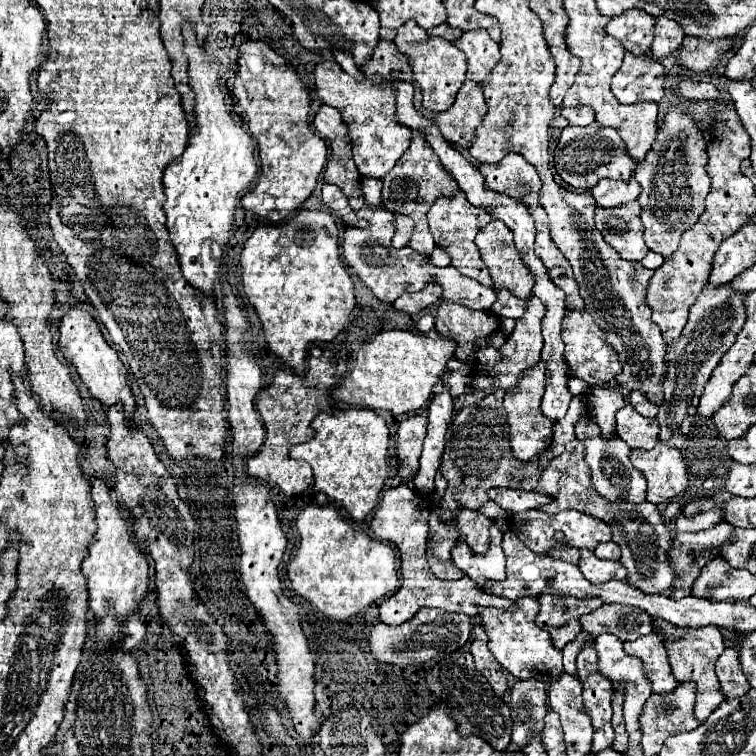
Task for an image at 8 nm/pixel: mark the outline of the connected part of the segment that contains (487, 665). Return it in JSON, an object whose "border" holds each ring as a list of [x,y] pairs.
{"border":[[[480,625],[474,627],[474,641],[470,645],[470,653],[474,657],[476,669],[488,679],[488,683],[492,685],[496,695],[504,695],[508,691],[508,679],[500,677],[502,669],[500,663],[496,661],[496,657],[492,657],[492,651],[488,649],[488,641],[486,641],[486,633]]]}

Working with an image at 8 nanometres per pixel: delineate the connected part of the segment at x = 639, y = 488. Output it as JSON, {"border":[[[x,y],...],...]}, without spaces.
{"border":[[[584,415],[578,423],[576,423],[576,437],[580,441],[584,441],[586,447],[586,463],[592,469],[592,483],[594,489],[598,491],[598,495],[602,495],[606,501],[614,503],[614,501],[628,501],[628,503],[644,503],[646,499],[646,481],[644,475],[632,467],[628,453],[630,447],[624,445],[624,441],[620,441],[620,437],[604,443],[600,441],[600,427],[596,423],[592,423],[592,419],[588,415]]]}

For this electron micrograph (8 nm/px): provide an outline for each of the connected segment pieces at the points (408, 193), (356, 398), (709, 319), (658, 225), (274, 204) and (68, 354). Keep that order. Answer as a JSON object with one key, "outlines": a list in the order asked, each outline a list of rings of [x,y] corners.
{"outlines":[[[[416,131],[412,133],[412,143],[406,149],[406,153],[396,161],[392,171],[386,177],[382,177],[382,181],[384,181],[384,187],[382,187],[384,207],[394,213],[406,213],[408,217],[414,219],[416,227],[414,227],[414,233],[410,239],[410,247],[422,255],[430,255],[436,245],[434,245],[432,233],[426,227],[426,213],[432,207],[432,203],[436,201],[436,197],[440,197],[440,193],[444,193],[446,197],[452,197],[452,193],[458,189],[458,183],[442,167],[440,159],[432,151],[432,147],[424,141],[424,137]]],[[[402,329],[382,331],[372,343],[364,343],[358,349],[354,369],[342,377],[331,396],[336,401],[362,409],[382,409],[392,413],[418,411],[428,401],[434,383],[446,371],[446,363],[454,349],[454,341],[438,333],[424,335]]],[[[730,285],[704,287],[702,295],[696,299],[696,305],[692,305],[682,335],[676,341],[672,341],[666,349],[666,375],[662,379],[664,399],[656,415],[660,423],[658,437],[666,445],[680,449],[680,445],[686,441],[686,435],[690,433],[690,427],[694,423],[694,415],[698,413],[700,395],[710,379],[710,373],[734,343],[736,333],[742,329],[744,321],[746,321],[744,297],[732,293]]],[[[670,109],[662,127],[658,129],[658,137],[644,157],[640,165],[636,165],[634,179],[640,183],[642,193],[638,195],[638,203],[642,207],[642,225],[646,245],[668,257],[680,243],[680,237],[686,229],[690,229],[698,217],[704,213],[704,199],[710,189],[710,177],[706,173],[706,143],[694,121],[678,111]]],[[[247,41],[238,49],[238,70],[236,81],[232,87],[232,95],[236,97],[236,103],[242,109],[242,117],[248,123],[250,135],[258,143],[260,179],[252,191],[248,191],[242,197],[242,207],[246,211],[252,211],[260,217],[268,217],[270,221],[278,223],[286,215],[290,215],[294,209],[298,209],[314,191],[318,175],[326,163],[326,143],[320,139],[308,125],[308,113],[310,113],[310,95],[298,75],[294,73],[288,63],[278,57],[264,41]]],[[[66,307],[64,309],[64,317],[60,319],[60,351],[66,357],[66,361],[76,367],[80,379],[86,383],[88,391],[96,399],[100,399],[104,405],[114,405],[114,403],[122,401],[128,419],[132,417],[134,395],[128,385],[126,367],[118,359],[116,349],[112,349],[106,343],[106,339],[102,337],[102,331],[100,331],[100,325],[96,323],[96,319],[82,307]]]]}

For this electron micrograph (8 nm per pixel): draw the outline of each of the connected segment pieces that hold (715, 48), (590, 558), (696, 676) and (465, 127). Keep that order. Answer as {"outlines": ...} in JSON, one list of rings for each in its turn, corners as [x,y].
{"outlines":[[[[686,37],[684,45],[680,47],[680,63],[688,69],[700,73],[716,67],[722,59],[722,55],[730,49],[732,41],[696,41],[694,37]]],[[[590,549],[580,551],[580,571],[590,583],[604,583],[610,579],[626,579],[626,569],[620,561],[598,559]]],[[[706,625],[700,629],[684,629],[682,635],[678,635],[680,639],[676,641],[668,641],[666,651],[668,651],[668,659],[672,665],[672,673],[678,681],[694,681],[698,691],[696,691],[696,705],[694,705],[694,717],[704,723],[708,719],[708,715],[726,699],[726,695],[720,689],[718,677],[714,673],[714,663],[720,657],[720,653],[724,651],[724,637],[720,633],[720,629],[714,625]]],[[[466,79],[458,91],[454,105],[446,113],[440,113],[440,115],[433,115],[423,109],[419,86],[413,85],[415,88],[415,109],[434,119],[434,123],[438,125],[438,129],[446,141],[463,148],[470,148],[476,139],[476,129],[482,123],[484,113],[486,113],[486,103],[484,103],[484,95],[482,95],[480,85]]]]}

